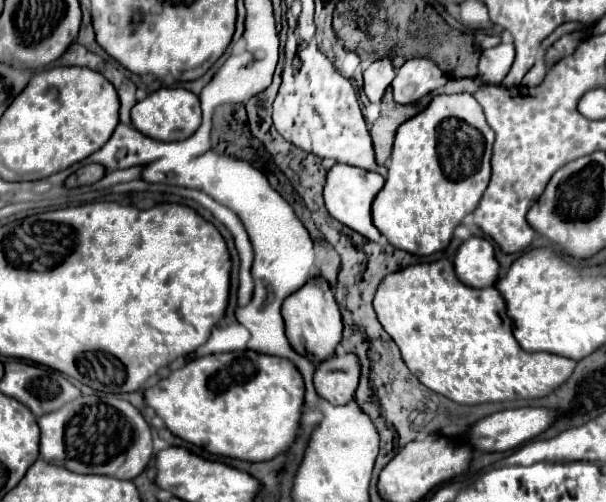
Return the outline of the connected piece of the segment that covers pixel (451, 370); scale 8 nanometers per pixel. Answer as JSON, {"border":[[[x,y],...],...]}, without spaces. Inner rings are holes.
{"border":[[[441,259],[427,265],[413,265],[403,271],[387,275],[375,293],[375,311],[383,329],[399,345],[401,355],[409,371],[431,391],[445,395],[461,405],[479,405],[489,401],[515,401],[515,399],[541,399],[563,385],[573,369],[575,361],[545,353],[523,351],[513,337],[511,319],[507,317],[505,299],[495,287],[473,289],[461,283],[455,275],[453,261]]]}

